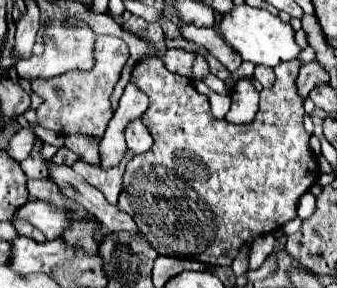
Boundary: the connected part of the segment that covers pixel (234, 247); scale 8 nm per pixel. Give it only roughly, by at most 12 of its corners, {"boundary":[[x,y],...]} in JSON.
{"boundary":[[166,68],[130,78],[154,144],[118,208],[158,254],[230,266],[296,218],[320,168],[294,84],[274,68],[236,126]]}

